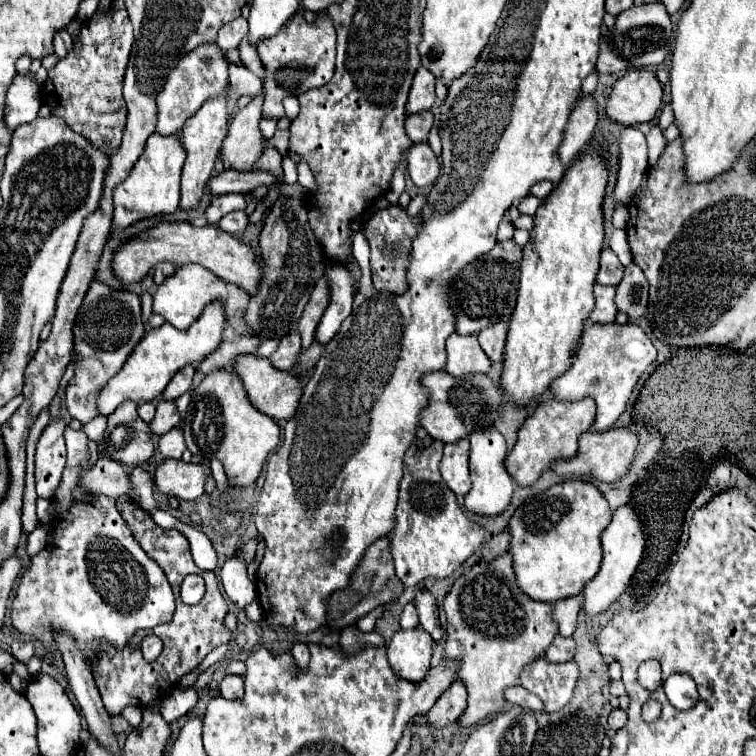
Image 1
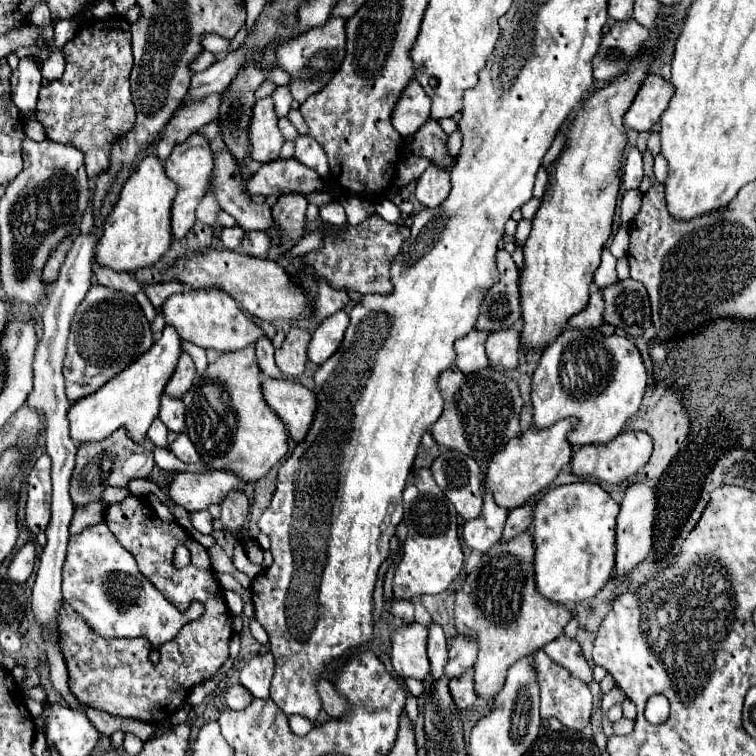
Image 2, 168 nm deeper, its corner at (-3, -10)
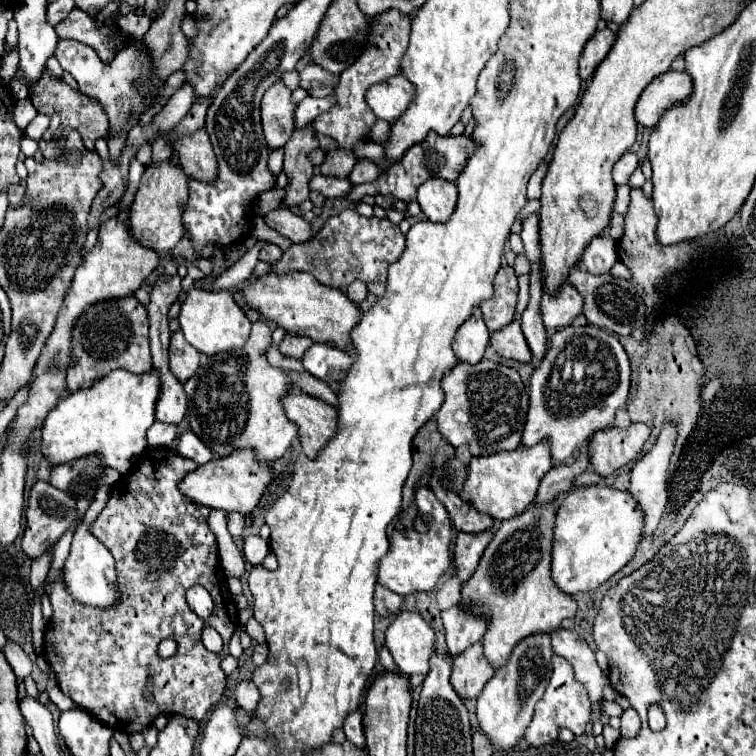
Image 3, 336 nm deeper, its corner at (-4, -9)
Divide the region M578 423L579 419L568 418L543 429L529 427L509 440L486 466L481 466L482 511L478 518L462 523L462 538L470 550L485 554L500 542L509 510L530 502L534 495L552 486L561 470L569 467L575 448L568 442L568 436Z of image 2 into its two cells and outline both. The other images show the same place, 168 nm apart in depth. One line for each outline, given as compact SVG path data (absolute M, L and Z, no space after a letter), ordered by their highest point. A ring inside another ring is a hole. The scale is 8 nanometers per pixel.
M568 418L543 429L532 426L509 440L507 446L486 464L486 483L488 490L492 491L495 503L513 510L527 504L534 495L552 486L558 473L569 467L575 448L568 442L568 436L578 423L579 419Z
M481 466L482 511L478 518L463 522L462 538L470 550L486 553L500 542L509 510L495 503L492 491L486 483L487 466Z

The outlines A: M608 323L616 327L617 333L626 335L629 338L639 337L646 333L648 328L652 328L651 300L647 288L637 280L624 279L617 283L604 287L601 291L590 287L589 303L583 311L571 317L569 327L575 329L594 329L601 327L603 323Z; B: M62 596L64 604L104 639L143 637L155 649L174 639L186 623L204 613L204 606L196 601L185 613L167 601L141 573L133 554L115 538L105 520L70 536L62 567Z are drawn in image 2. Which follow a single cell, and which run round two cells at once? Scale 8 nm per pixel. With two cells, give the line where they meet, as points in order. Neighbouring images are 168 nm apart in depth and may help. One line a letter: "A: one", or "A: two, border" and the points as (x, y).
A: two, border (601, 291), (603, 318), (606, 321)
B: one

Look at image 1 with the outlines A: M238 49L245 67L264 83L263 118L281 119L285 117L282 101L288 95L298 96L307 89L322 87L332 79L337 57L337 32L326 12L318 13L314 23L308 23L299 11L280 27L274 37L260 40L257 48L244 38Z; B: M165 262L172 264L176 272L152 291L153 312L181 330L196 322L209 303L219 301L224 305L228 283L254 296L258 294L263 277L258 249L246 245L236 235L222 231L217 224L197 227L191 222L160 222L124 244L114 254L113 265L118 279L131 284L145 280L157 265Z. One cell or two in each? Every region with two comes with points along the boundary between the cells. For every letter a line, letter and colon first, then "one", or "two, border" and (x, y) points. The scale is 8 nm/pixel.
A: two, border (257, 48), (257, 54), (265, 74), (264, 82)
B: two, border (176, 268), (183, 264), (196, 263), (219, 276), (226, 284)

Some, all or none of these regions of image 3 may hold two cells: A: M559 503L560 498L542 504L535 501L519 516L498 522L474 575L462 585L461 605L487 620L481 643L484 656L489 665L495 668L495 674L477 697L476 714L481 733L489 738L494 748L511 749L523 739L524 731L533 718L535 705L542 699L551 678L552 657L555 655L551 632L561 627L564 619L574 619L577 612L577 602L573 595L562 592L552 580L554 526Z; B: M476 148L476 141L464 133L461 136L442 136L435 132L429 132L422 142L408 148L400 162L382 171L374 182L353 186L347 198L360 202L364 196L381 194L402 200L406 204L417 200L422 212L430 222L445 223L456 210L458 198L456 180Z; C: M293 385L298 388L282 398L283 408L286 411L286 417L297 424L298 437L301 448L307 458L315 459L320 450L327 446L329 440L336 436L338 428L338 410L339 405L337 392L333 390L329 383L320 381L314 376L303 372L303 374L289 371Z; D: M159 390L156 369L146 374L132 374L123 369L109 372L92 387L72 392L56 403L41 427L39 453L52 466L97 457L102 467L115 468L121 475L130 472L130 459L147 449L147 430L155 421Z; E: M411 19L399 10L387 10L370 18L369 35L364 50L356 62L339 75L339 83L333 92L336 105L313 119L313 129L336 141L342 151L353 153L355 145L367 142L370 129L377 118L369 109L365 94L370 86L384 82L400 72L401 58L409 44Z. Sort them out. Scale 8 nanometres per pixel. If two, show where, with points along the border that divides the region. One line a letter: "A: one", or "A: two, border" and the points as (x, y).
A: two, border (550, 633), (537, 632), (524, 637), (511, 650), (506, 661), (495, 669)
B: two, border (454, 183), (439, 177), (429, 177), (416, 190), (417, 199)
C: two, border (297, 389), (303, 390), (336, 407)
D: one
E: one

